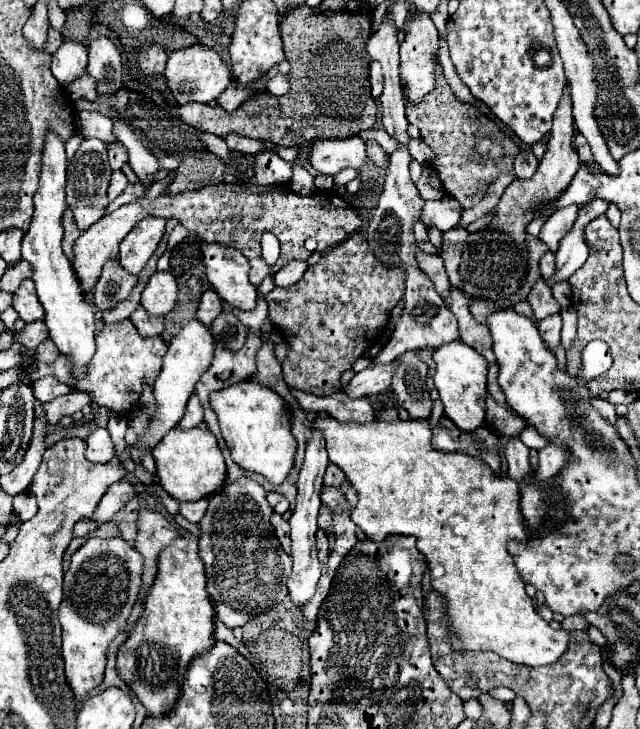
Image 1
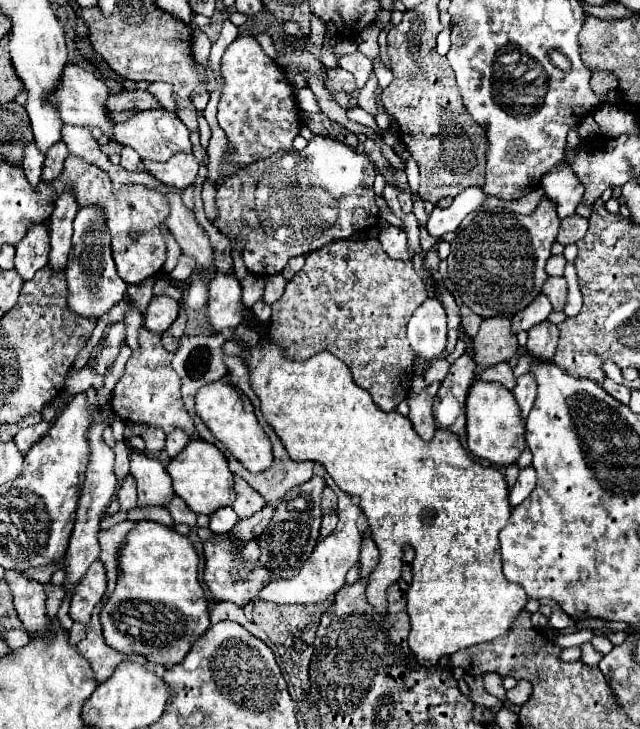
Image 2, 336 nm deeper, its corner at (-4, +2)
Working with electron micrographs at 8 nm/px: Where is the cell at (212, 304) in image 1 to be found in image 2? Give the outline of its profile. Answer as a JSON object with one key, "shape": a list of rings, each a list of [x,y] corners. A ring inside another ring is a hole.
{"shape":[[[275,273],[269,277],[269,281],[265,281],[265,293],[263,293],[263,299],[267,303],[275,303],[281,295],[283,295],[283,289],[285,289],[287,281],[281,273]]]}

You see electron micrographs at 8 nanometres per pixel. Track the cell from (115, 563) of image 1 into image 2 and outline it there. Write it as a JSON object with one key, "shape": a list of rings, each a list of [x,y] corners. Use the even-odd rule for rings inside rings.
{"shape":[[[95,561],[89,567],[85,579],[79,583],[75,597],[71,599],[71,611],[69,611],[71,619],[87,625],[87,621],[91,621],[91,611],[101,601],[105,589],[107,589],[107,579],[103,563]]]}

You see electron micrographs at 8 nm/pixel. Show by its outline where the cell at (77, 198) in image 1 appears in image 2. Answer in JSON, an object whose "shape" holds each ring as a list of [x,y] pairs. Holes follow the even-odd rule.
{"shape":[[[83,207],[77,211],[73,221],[73,249],[69,263],[65,267],[67,279],[67,307],[71,313],[99,321],[111,307],[123,301],[127,293],[127,283],[117,275],[113,257],[111,257],[111,235],[107,233],[107,225],[97,209]]]}

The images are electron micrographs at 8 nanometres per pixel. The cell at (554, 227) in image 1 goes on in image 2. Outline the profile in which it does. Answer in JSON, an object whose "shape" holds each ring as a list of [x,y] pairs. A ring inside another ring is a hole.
{"shape":[[[569,165],[545,173],[541,179],[541,187],[545,191],[545,197],[555,203],[559,219],[573,215],[577,203],[583,197],[583,183],[577,179]]]}

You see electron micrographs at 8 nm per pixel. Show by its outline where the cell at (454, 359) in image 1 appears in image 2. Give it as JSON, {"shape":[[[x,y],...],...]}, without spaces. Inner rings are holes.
{"shape":[[[475,381],[467,397],[467,443],[473,455],[487,459],[491,465],[517,463],[525,449],[525,423],[519,413],[519,405],[509,389],[501,383]]]}

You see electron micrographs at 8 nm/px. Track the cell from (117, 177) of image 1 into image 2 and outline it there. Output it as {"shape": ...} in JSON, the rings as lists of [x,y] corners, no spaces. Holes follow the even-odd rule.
{"shape":[[[123,147],[123,151],[121,151],[121,165],[123,165],[127,171],[137,169],[137,167],[139,167],[139,161],[141,161],[141,157],[137,155],[135,149]]]}

